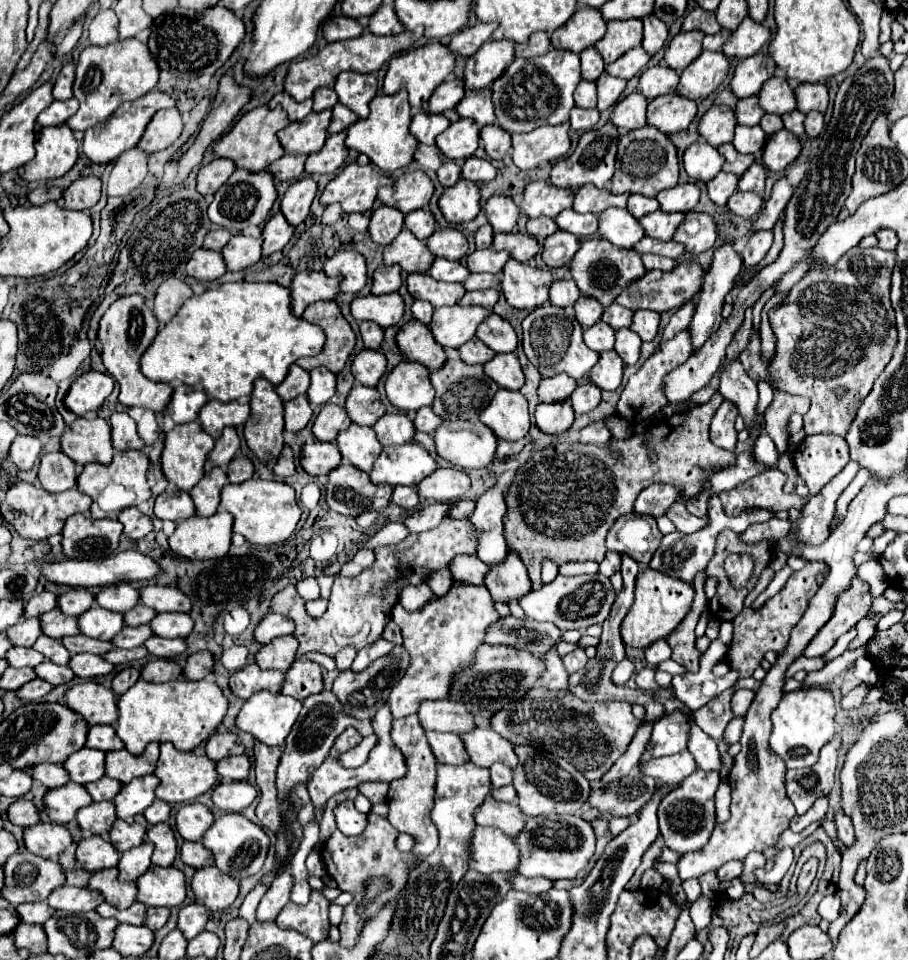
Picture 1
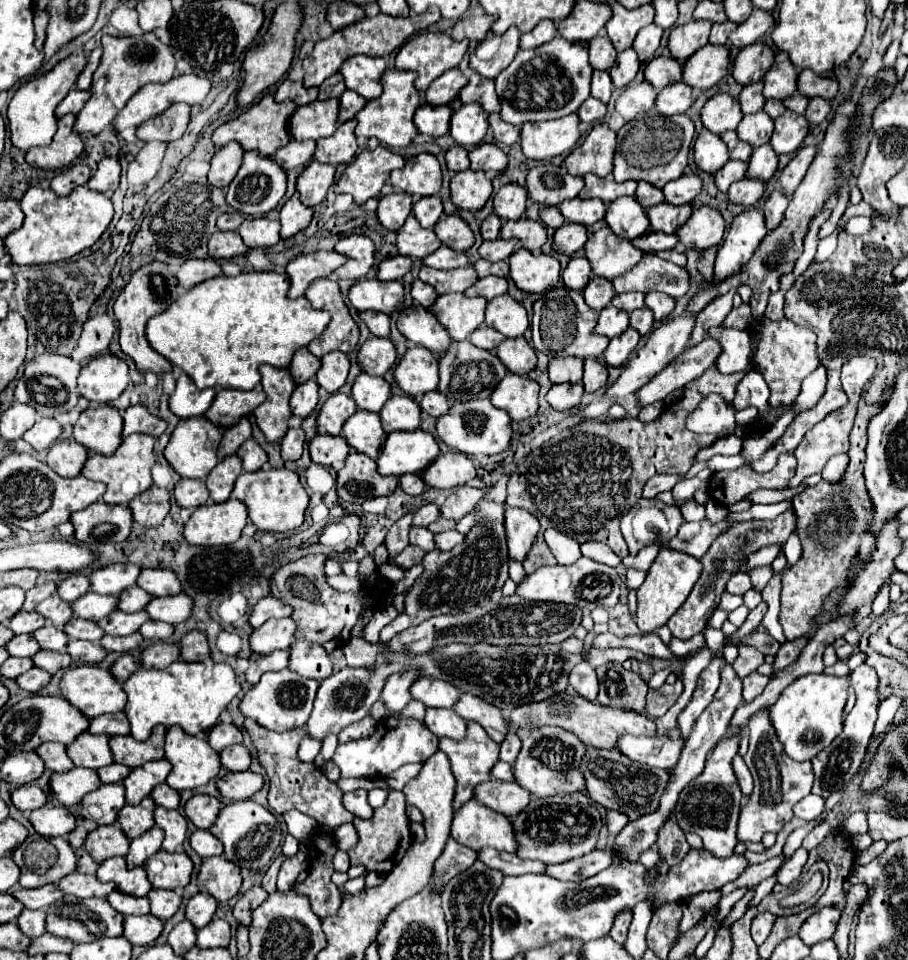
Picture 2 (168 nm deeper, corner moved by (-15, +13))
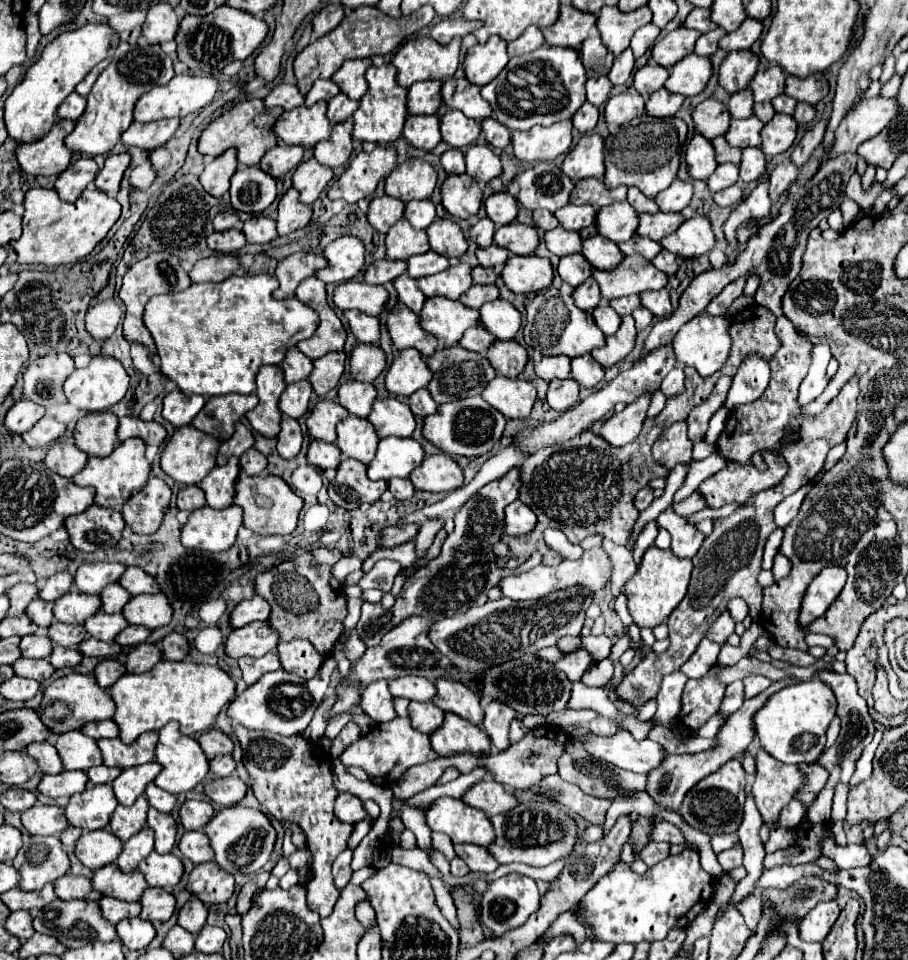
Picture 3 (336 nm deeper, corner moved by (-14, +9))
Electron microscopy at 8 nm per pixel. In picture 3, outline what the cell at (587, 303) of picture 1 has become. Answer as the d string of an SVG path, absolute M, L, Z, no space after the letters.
M588 278L586 282L582 282L582 286L578 286L574 290L572 298L574 298L574 302L576 302L576 306L580 310L586 310L590 314L598 306L598 302L600 302L600 288L598 288L596 280Z

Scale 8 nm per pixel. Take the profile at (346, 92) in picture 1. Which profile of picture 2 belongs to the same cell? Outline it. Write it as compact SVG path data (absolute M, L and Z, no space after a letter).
M353 56L341 66L347 88L361 94L365 100L373 100L381 94L381 76L387 70L383 58Z

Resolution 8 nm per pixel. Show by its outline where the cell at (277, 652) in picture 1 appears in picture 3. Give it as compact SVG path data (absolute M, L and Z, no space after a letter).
M250 622L230 632L224 650L234 660L242 656L260 658L268 652L274 652L276 644L278 644L278 632L274 632L274 628L268 622Z

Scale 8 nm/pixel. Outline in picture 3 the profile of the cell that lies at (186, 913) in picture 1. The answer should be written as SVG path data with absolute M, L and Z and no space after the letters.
M192 898L178 910L178 924L188 932L198 934L206 924L206 916L208 916L206 906L198 898Z

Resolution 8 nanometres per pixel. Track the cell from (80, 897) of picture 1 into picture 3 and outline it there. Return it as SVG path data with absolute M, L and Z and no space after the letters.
M66 874L62 878L58 878L54 882L54 892L58 898L62 900L100 900L102 894L98 894L90 880L84 878L84 876L72 876L72 874Z

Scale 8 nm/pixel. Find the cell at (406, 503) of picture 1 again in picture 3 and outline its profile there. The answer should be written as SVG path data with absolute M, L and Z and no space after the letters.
M390 478L388 480L388 490L392 492L392 496L396 500L408 500L414 494L414 486L408 478Z

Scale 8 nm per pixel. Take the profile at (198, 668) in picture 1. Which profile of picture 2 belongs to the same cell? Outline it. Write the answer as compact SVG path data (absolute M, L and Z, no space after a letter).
M193 630L181 640L181 658L187 662L205 662L211 658L209 640L203 632Z

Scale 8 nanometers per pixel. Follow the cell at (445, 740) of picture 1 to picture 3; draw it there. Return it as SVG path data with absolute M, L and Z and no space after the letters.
M410 702L408 704L408 710L410 710L410 720L412 720L412 726L418 730L418 732L434 732L442 720L444 720L444 712L438 710L438 706L434 706L432 702Z

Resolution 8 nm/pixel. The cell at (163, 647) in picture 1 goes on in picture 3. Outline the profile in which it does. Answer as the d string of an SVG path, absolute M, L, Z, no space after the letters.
M126 626L126 630L122 630L122 634L118 634L118 638L114 640L120 642L120 646L136 646L140 642L146 642L148 636L150 630L144 626Z

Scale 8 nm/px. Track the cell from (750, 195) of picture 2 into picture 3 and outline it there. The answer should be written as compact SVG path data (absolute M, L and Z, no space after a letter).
M736 184L714 194L714 202L716 202L718 206L722 206L722 208L724 208L724 206L734 208L734 204L738 204L742 198L744 198L744 192L742 192L740 186L736 186Z

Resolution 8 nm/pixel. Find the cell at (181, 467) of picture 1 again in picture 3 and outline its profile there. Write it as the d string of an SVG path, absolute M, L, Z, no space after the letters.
M192 424L178 428L162 450L160 468L180 484L200 484L216 466L220 440L196 430Z

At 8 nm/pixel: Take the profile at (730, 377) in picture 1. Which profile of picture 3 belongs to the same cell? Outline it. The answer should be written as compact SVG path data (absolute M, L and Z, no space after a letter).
M700 312L690 322L686 322L678 330L678 334L674 336L672 348L674 348L676 360L686 364L686 366L696 368L700 376L714 374L716 370L720 370L724 366L724 362L728 358L728 352L730 352L730 346L732 346L732 340L730 340L730 334L728 334L728 326L730 324L728 324L726 318L718 318L718 316Z

